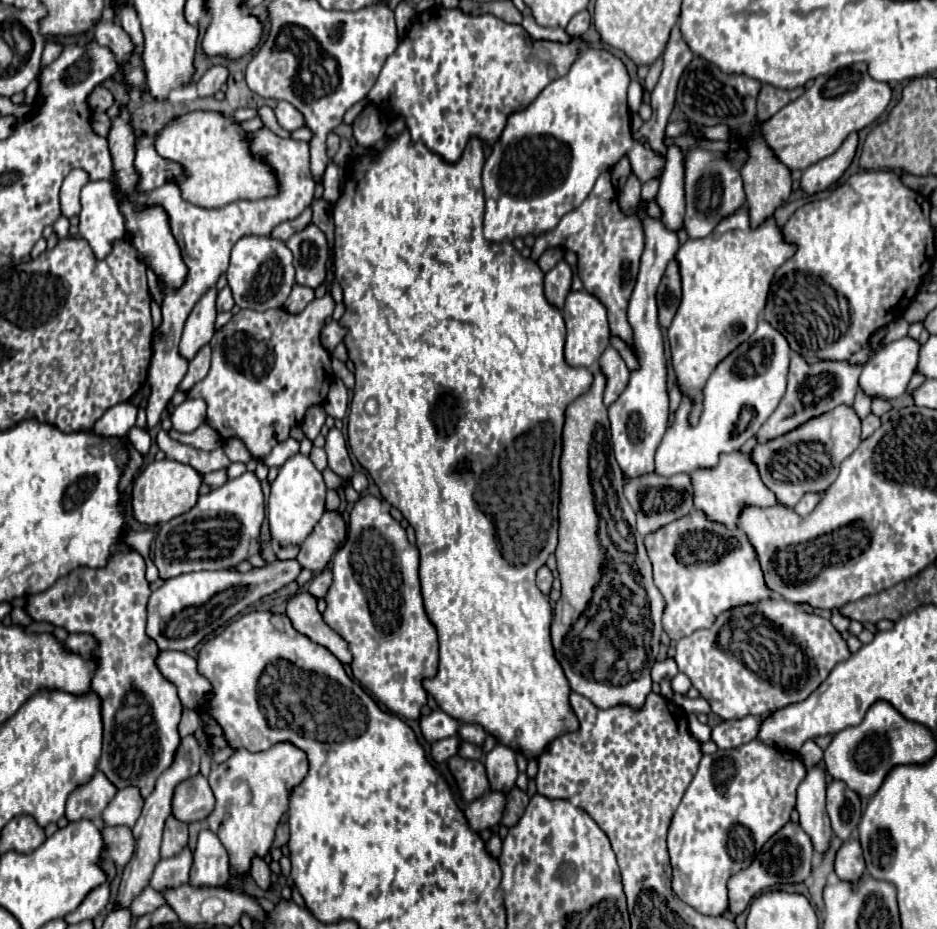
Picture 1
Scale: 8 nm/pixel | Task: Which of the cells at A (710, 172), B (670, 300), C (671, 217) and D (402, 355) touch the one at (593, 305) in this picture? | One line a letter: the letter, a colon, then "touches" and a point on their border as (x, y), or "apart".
A: apart
B: apart
C: apart
D: touches (564, 346)

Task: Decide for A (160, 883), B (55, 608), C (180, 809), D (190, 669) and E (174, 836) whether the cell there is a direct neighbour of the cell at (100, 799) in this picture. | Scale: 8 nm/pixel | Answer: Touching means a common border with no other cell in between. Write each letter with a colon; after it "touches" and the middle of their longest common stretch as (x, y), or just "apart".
A: apart
B: touches (108, 779)
C: apart
D: apart
E: apart

